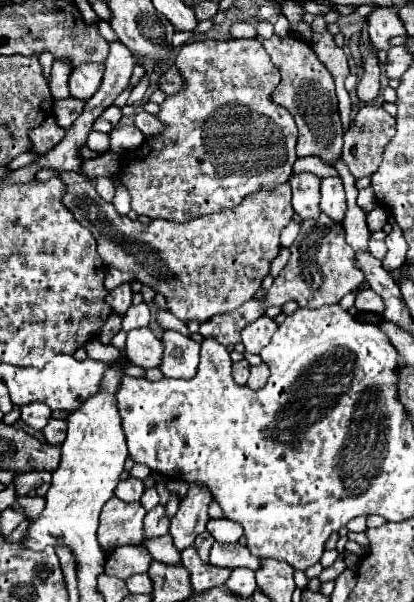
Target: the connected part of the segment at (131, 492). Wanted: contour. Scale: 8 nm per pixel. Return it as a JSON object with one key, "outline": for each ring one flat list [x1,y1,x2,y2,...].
{"outline":[[127,478,127,480,121,480,119,486,115,488,115,496,123,502,139,502,139,498,143,496,143,482,141,480,135,480,135,478]]}

